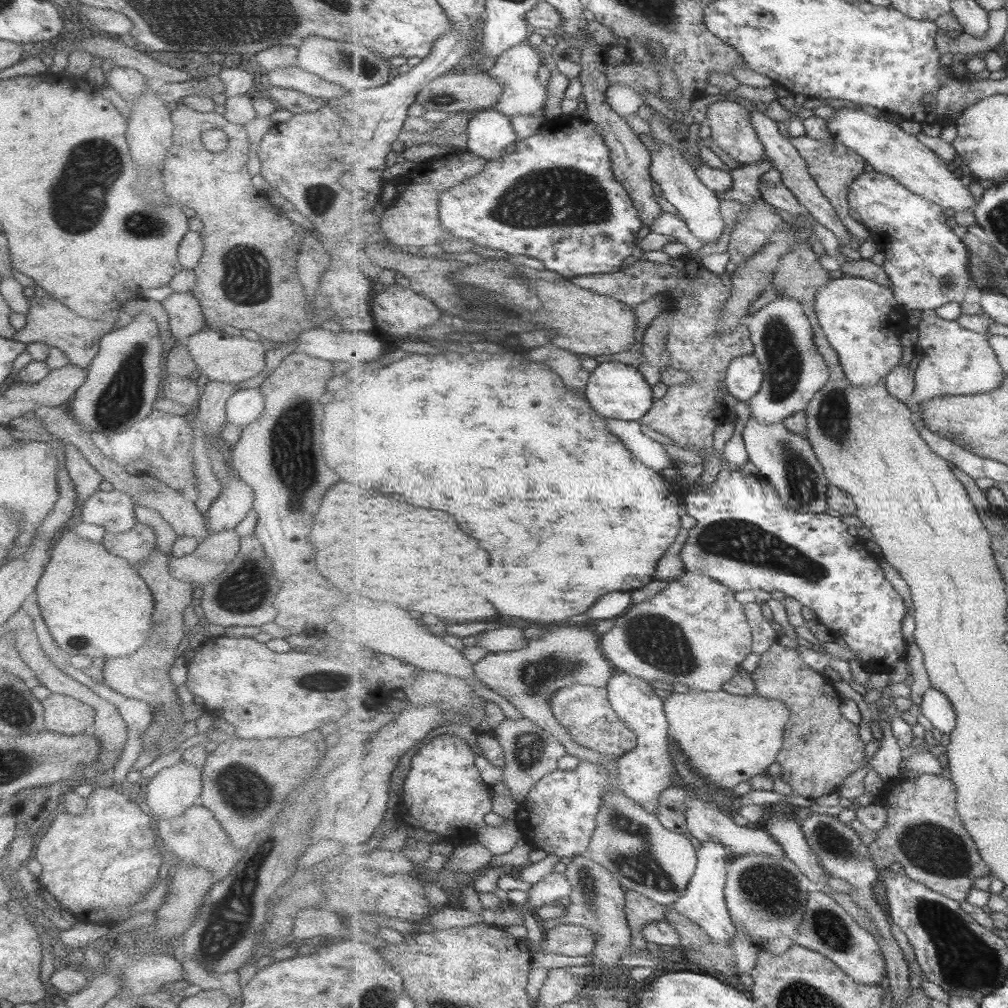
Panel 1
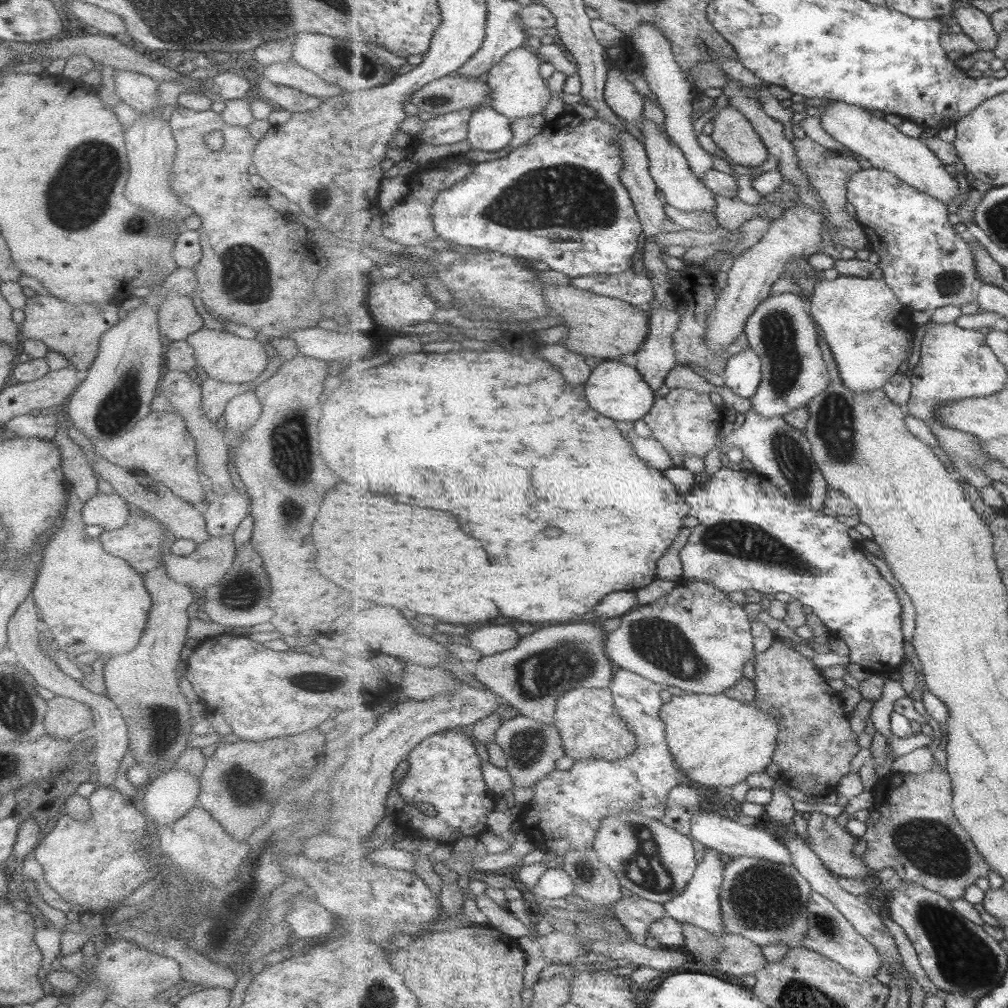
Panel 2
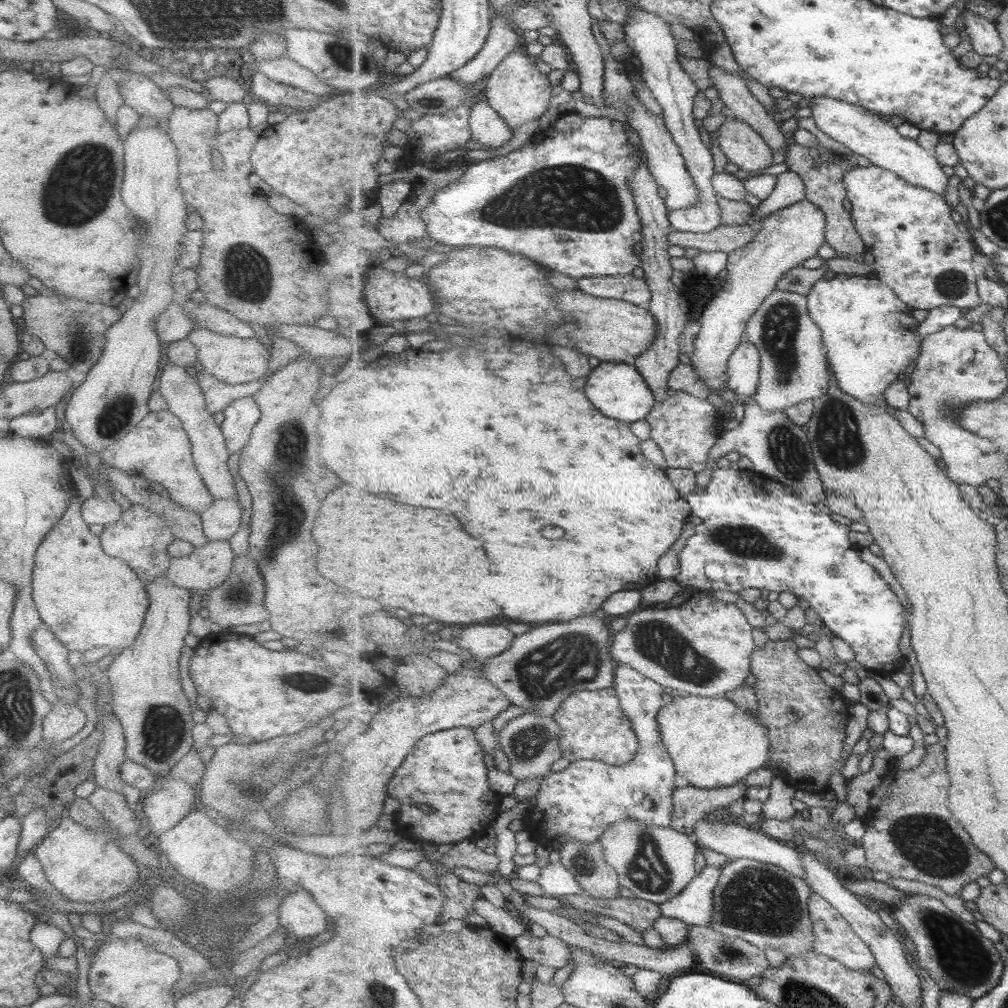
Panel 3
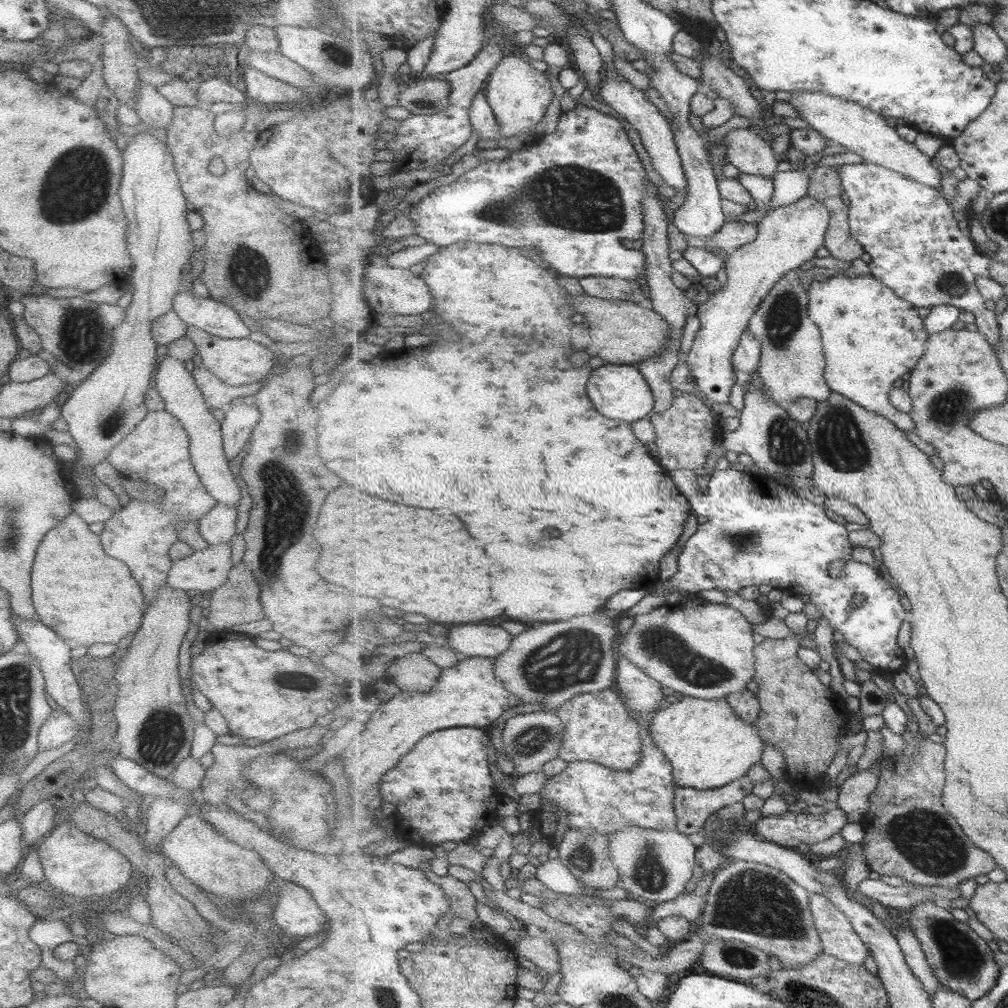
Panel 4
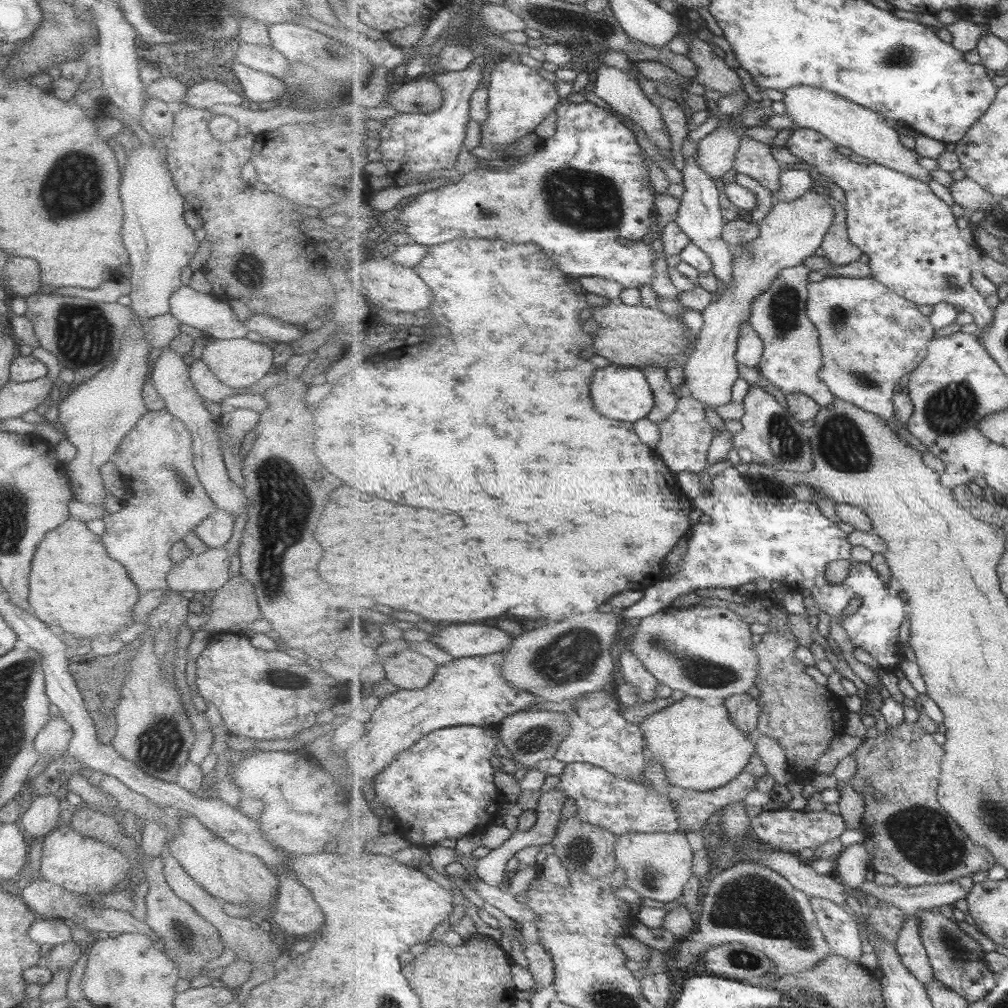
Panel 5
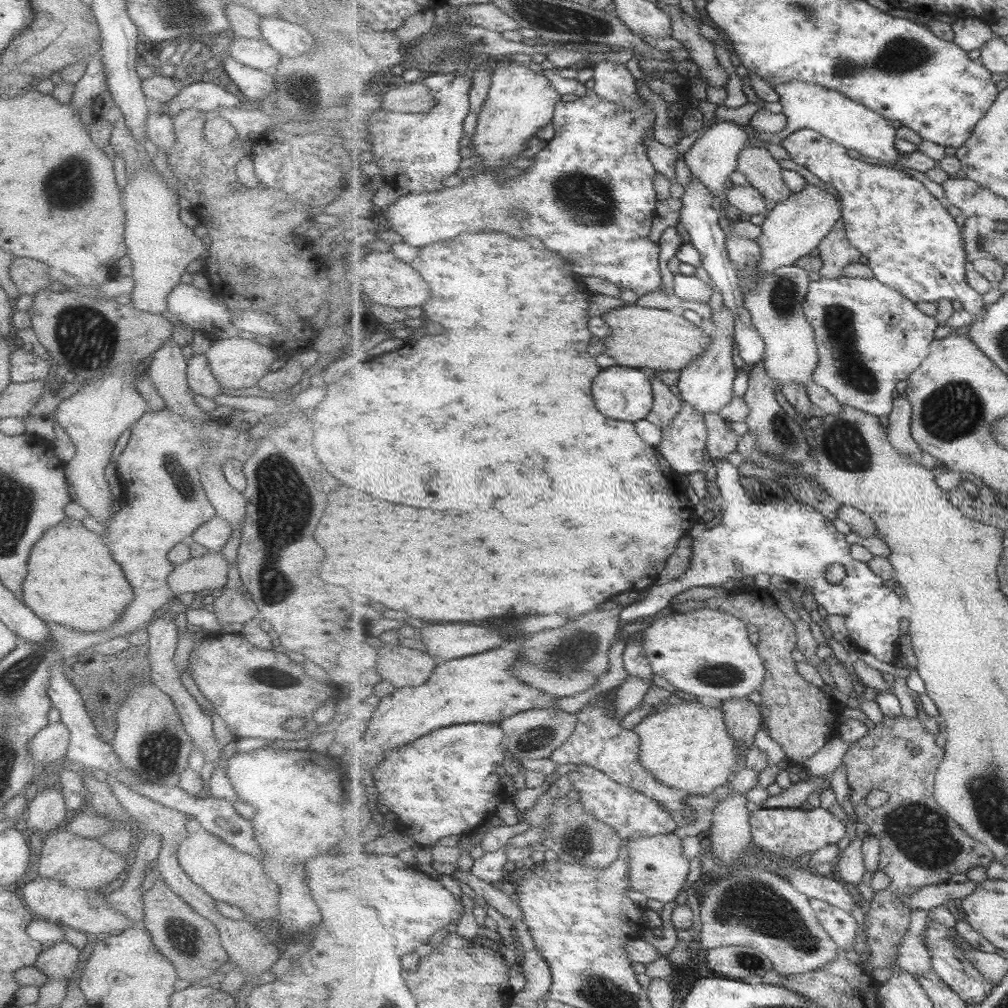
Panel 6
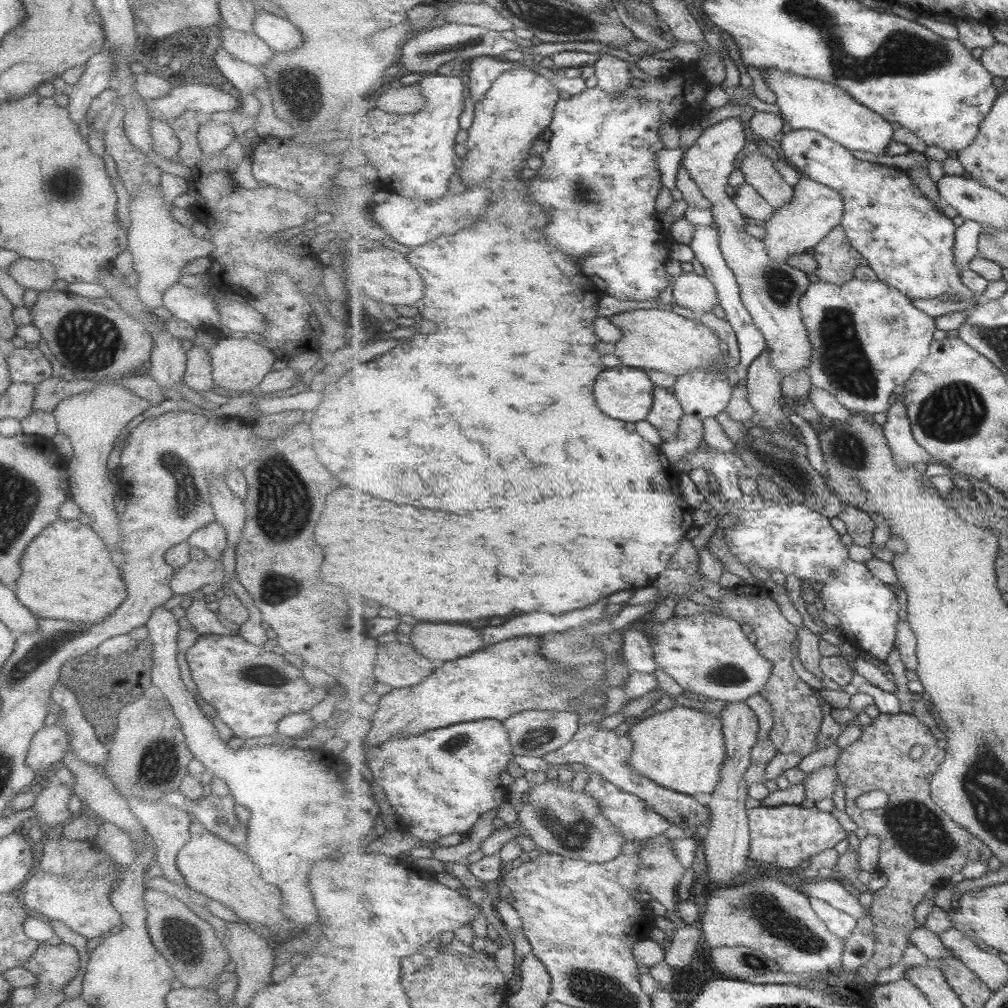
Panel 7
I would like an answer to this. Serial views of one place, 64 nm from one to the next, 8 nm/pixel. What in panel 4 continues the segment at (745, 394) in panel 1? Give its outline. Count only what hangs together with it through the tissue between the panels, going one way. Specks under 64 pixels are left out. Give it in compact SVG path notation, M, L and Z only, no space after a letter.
M747 329L743 333L740 347L734 356L736 383L744 385L746 393L755 390L755 387L749 383L749 374L757 372L760 367L761 357L762 346L756 336Z

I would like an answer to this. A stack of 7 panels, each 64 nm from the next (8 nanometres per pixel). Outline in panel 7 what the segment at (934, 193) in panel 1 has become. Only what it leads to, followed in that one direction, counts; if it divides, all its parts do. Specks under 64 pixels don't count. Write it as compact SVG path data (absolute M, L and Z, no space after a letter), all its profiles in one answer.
M775 68L762 72L762 77L776 95L779 112L791 126L791 130L807 129L823 133L827 138L851 151L869 152L874 155L887 154L887 147L893 136L890 122L860 103L847 90L843 90L843 87L817 78L785 74Z

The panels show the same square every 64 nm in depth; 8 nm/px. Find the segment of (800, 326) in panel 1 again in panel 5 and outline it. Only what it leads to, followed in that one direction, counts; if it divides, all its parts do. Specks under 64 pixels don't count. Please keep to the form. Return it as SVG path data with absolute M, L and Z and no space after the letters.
M799 265L780 272L765 294L755 299L750 318L753 328L763 339L765 350L758 366L762 376L780 388L786 396L794 392L808 394L815 402L832 408L836 398L819 376L823 368L823 351L818 327L807 314L810 298L811 267Z

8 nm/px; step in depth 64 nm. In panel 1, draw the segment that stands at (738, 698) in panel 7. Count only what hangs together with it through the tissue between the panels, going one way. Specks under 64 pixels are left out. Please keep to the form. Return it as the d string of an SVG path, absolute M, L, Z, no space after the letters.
M686 571L679 578L674 578L673 580L669 580L669 582L670 585L661 594L641 604L634 604L624 615L616 620L611 630L601 635L604 653L617 671L625 671L626 673L644 678L646 681L653 680L669 684L679 682L686 684L692 692L723 690L723 685L731 682L731 679L739 674L739 671L742 669L741 664L749 656L749 652L754 652L754 635L749 622L746 622L743 603L741 604L741 602L735 600L735 592L733 590L729 590L721 582L717 582L706 574L695 574L694 572Z

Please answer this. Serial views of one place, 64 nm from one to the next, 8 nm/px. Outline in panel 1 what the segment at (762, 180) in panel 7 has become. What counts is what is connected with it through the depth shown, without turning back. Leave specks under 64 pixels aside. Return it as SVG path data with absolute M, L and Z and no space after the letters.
M727 99L713 103L704 111L707 118L704 121L712 128L712 142L720 147L732 159L742 165L755 164L766 159L766 148L761 143L758 131L755 130L750 112L740 104L740 100Z

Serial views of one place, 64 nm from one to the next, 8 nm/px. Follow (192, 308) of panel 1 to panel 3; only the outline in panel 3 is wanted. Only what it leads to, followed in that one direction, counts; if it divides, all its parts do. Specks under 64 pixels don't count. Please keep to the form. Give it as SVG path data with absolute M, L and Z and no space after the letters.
M177 298L156 318L155 334L160 342L175 342L183 340L188 332L197 327L194 322L184 314L184 310L177 303Z

